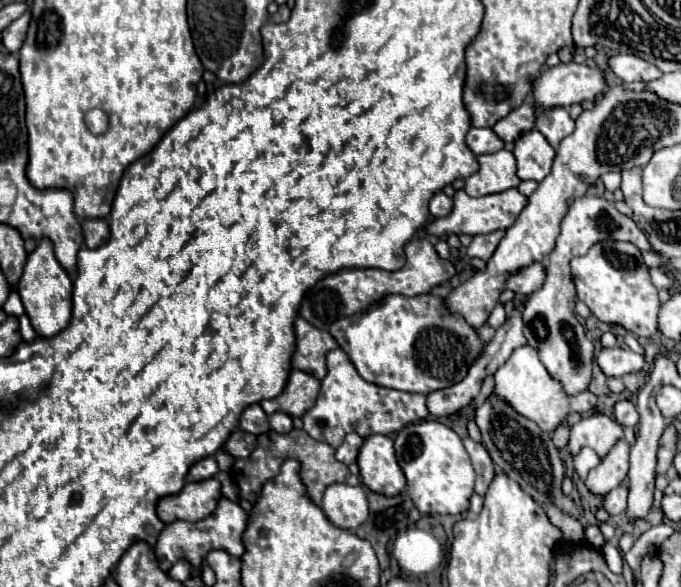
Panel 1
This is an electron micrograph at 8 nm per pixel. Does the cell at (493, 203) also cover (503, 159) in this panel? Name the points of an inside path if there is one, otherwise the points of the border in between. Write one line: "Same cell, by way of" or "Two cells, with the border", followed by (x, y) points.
Two cells, with the border (464, 190), (471, 197), (480, 197), (505, 192), (510, 188), (518, 187)

